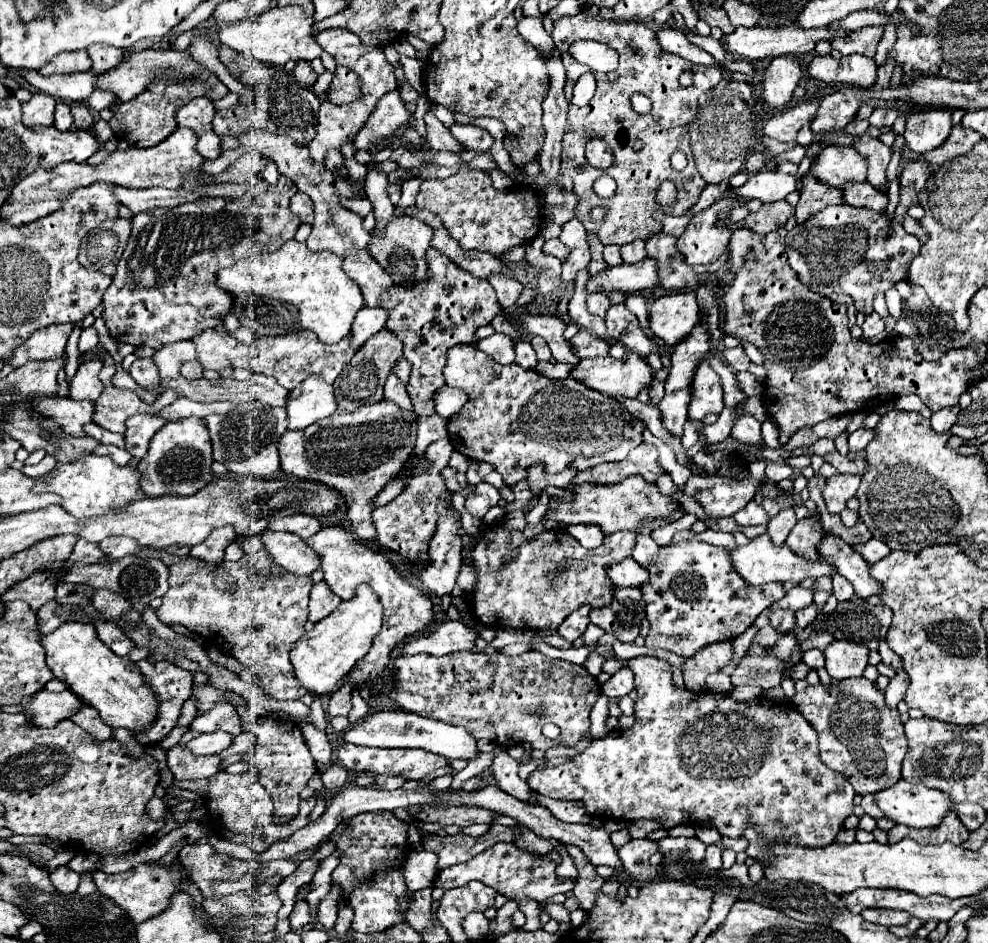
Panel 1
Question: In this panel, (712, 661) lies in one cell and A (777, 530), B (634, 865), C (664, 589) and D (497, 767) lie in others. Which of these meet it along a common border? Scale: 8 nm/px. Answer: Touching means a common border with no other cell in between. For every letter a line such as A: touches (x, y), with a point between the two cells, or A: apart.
A: apart
B: apart
C: touches (707, 644)
D: apart

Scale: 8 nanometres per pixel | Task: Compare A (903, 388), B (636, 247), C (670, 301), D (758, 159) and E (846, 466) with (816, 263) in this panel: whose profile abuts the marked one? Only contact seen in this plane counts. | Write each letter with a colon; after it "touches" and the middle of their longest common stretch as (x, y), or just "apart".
A: touches (795, 269)
B: apart
C: apart
D: apart
E: apart

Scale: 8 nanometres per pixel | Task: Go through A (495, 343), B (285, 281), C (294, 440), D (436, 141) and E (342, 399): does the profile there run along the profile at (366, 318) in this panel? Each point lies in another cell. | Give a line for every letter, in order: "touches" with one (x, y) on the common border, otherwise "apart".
A: apart
B: touches (354, 318)
C: apart
D: apart
E: touches (371, 336)

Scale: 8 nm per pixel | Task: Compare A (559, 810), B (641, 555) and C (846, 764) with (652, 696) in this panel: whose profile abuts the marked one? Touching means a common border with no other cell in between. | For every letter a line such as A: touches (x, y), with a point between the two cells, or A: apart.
A: touches (563, 800)
B: apart
C: touches (819, 748)

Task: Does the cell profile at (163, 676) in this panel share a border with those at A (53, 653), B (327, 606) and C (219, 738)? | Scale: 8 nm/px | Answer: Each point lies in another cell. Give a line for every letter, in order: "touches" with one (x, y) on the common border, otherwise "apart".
A: touches (152, 695)
B: apart
C: apart

